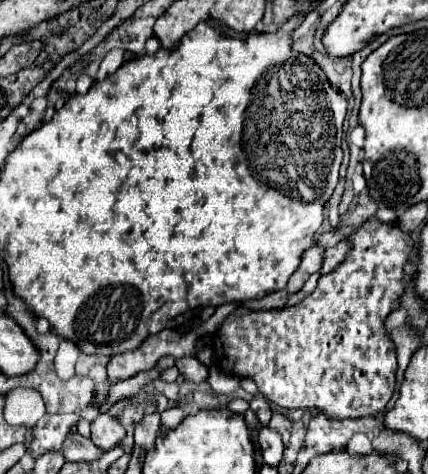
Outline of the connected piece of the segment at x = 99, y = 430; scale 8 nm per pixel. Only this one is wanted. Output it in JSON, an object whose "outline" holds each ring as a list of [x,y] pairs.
{"outline":[[[111,417],[111,421],[107,423],[97,423],[97,421],[91,423],[91,441],[103,451],[113,449],[117,443],[123,441],[123,437],[125,429],[115,417]]]}

